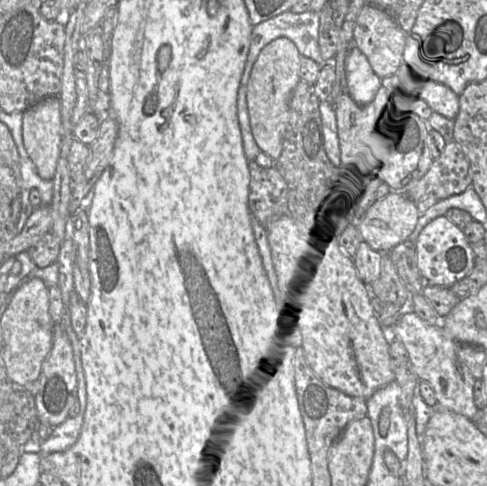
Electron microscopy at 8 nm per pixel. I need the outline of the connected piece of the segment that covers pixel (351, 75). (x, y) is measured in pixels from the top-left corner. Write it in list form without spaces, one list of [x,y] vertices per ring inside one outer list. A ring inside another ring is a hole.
[[[357,47],[346,58],[348,93],[360,106],[371,106],[384,90],[384,82],[374,72],[369,60]]]

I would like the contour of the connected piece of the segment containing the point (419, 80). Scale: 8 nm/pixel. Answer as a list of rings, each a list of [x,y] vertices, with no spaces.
[[[409,67],[402,72],[402,79],[411,91],[429,107],[449,119],[459,112],[459,95],[445,84],[430,80]]]

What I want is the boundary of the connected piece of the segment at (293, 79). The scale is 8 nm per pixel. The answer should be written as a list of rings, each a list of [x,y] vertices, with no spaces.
[[[280,37],[266,45],[258,55],[247,84],[247,108],[252,135],[262,152],[277,161],[289,123],[289,102],[300,82],[300,54],[295,44]]]

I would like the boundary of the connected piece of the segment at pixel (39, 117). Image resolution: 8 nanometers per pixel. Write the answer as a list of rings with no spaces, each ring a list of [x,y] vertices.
[[[47,97],[23,112],[23,142],[38,175],[53,180],[62,143],[59,97]]]

